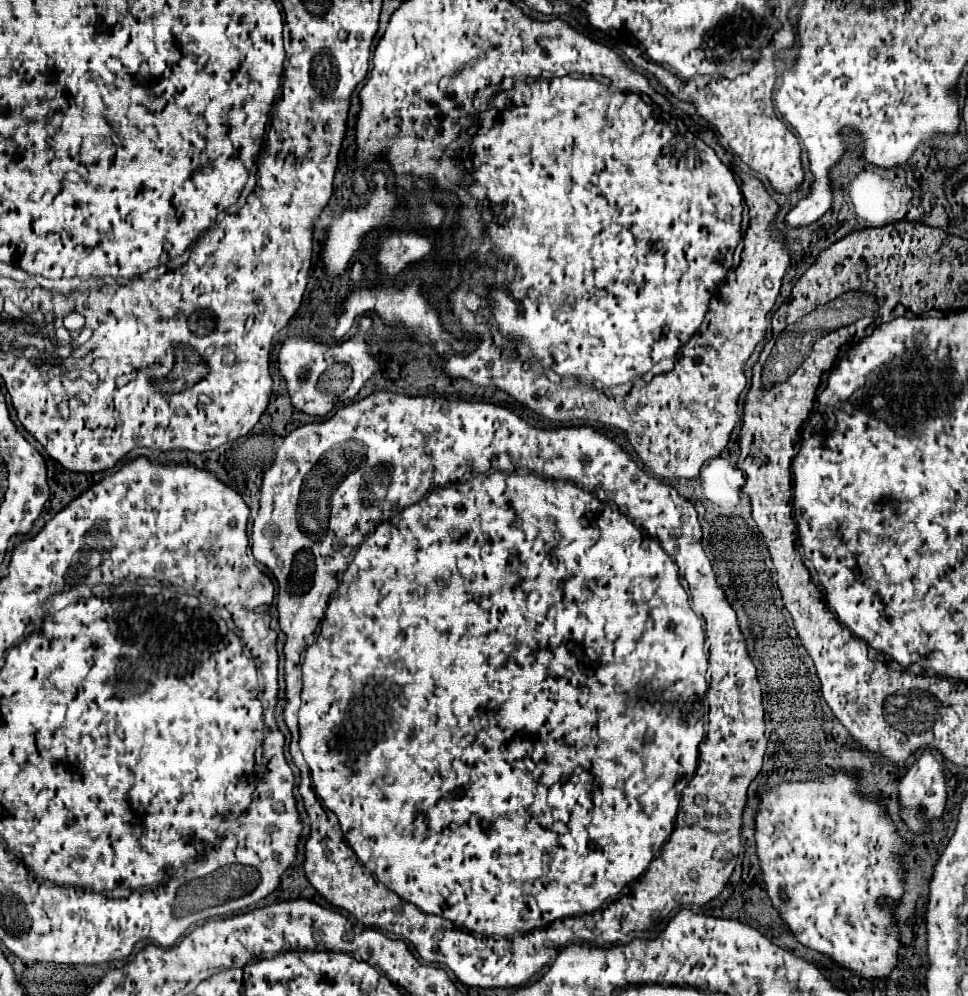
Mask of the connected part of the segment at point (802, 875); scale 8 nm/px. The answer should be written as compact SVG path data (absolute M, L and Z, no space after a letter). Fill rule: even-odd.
M848 771L832 773L820 781L782 783L774 791L762 793L762 805L756 815L756 849L772 905L802 945L830 955L838 965L856 971L860 977L888 979L896 967L900 943L884 897L892 897L894 903L902 897L900 855L908 851L908 843L898 837L884 803L868 801L856 789L854 775ZM782 889L788 897L786 901L780 899Z

